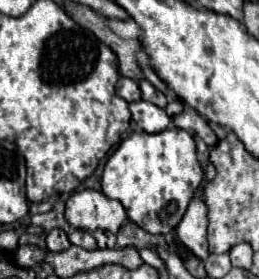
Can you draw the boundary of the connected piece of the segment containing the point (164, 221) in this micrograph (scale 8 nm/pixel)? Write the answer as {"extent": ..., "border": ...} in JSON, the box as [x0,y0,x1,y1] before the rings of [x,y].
{"extent":[101,127,203,235],"border":[[[173,127],[171,131],[165,129],[153,135],[145,131],[131,133],[107,159],[101,187],[109,199],[121,201],[133,223],[153,235],[161,235],[179,225],[201,179],[203,171],[197,161],[193,137],[187,131]]]}

